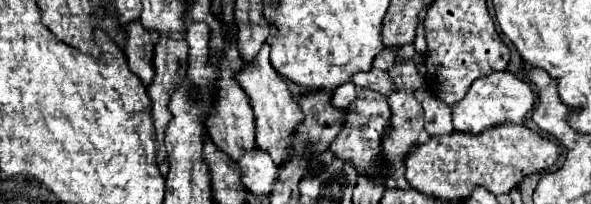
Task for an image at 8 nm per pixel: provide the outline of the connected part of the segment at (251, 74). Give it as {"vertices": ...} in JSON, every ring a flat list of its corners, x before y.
{"vertices":[[264,44,254,58,254,62,244,62,240,72,236,72,236,82,242,86,242,90,248,94,254,116,256,116,256,146,272,156,276,166,282,166,290,154,290,138,298,122,302,122,302,110,298,102,292,98,284,78,276,74,276,70,270,64,270,44]]}

